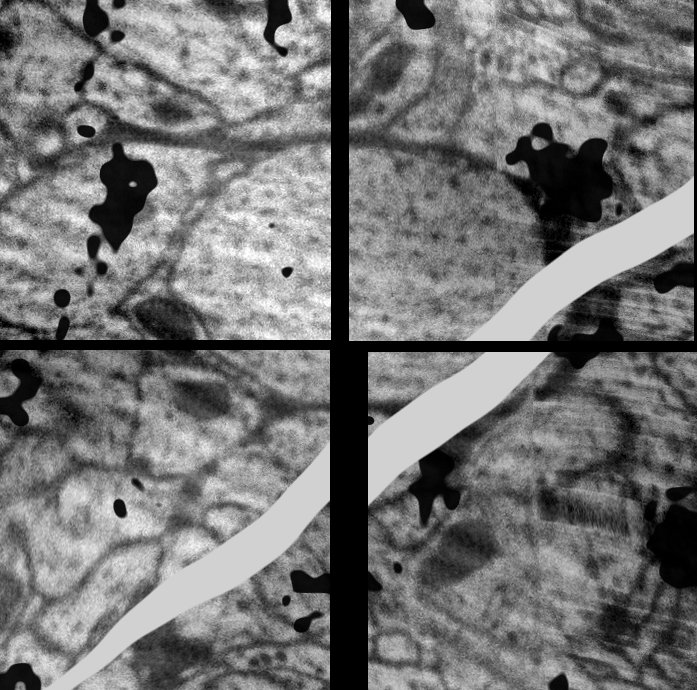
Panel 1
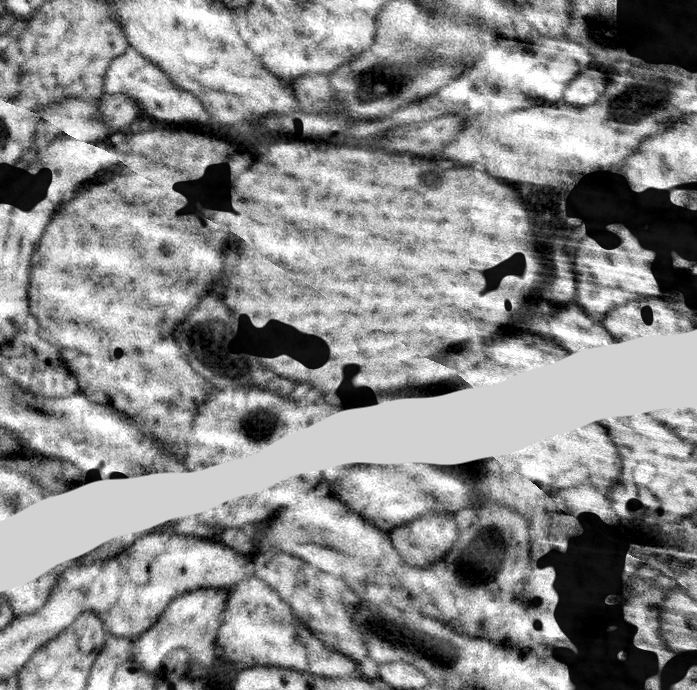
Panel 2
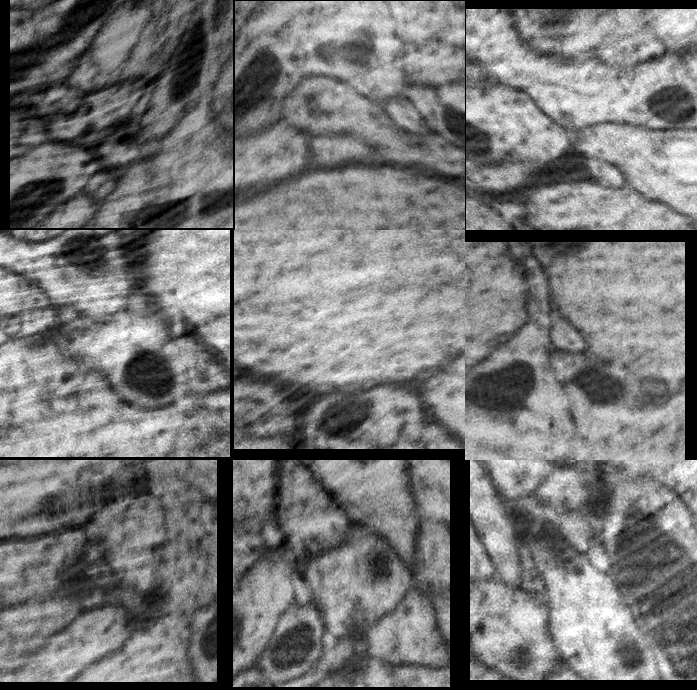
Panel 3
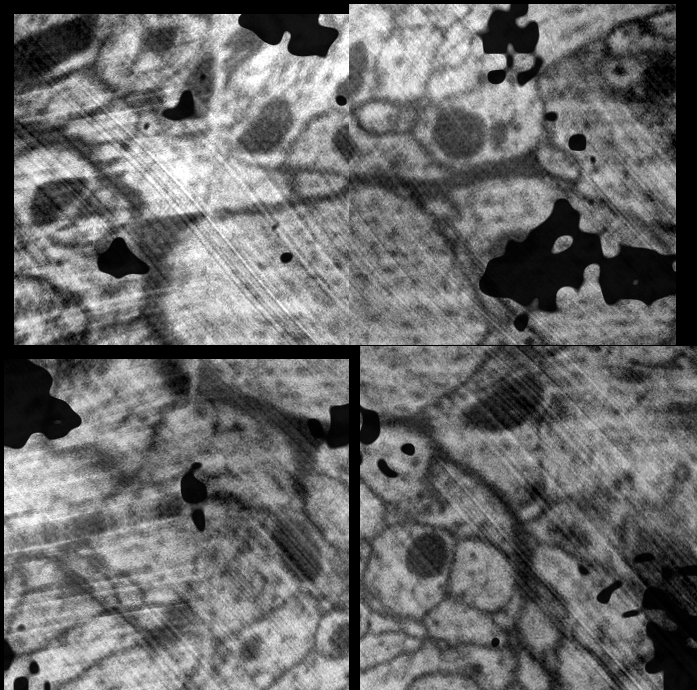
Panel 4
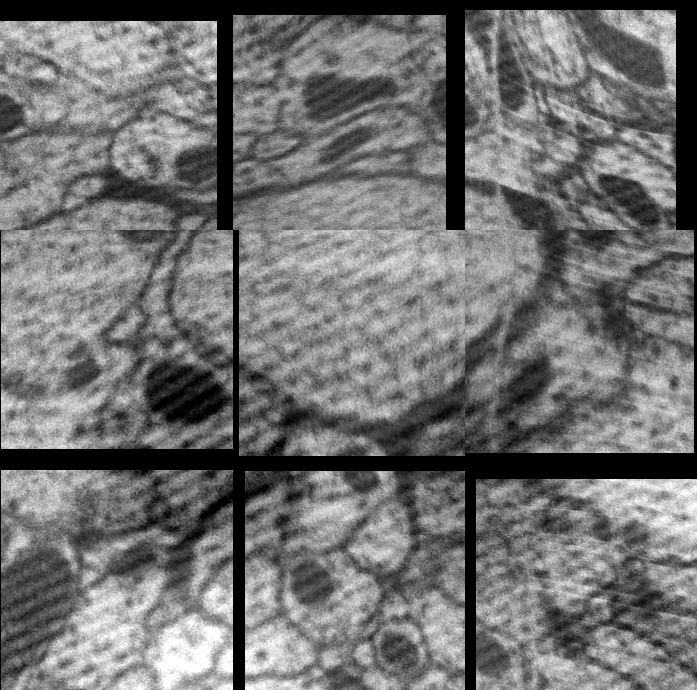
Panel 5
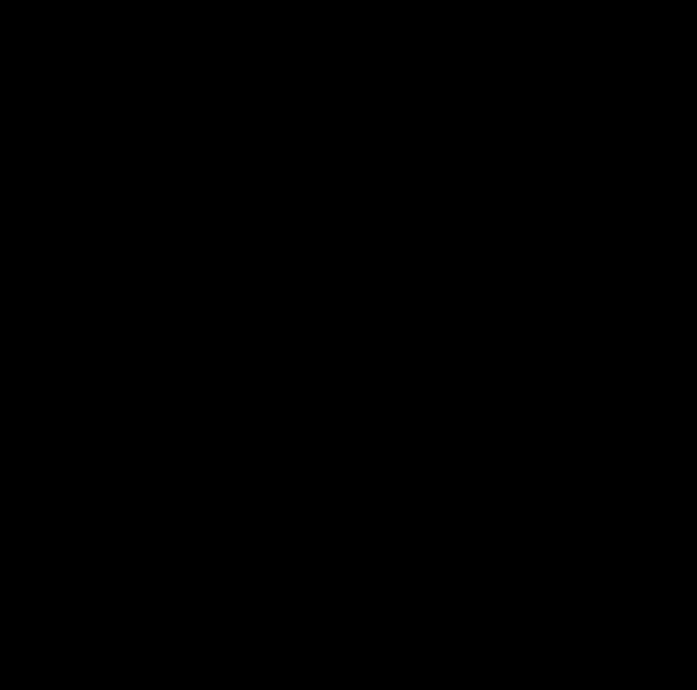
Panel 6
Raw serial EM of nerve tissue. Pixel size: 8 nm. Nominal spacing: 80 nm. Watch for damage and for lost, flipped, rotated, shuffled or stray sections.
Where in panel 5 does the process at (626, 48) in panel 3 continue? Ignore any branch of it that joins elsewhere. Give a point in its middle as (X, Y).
(17, 64)

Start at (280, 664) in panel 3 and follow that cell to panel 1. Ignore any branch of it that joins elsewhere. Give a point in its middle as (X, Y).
(396, 648)

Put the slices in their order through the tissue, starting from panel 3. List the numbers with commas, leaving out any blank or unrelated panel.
3, 5, 4, 1, 2

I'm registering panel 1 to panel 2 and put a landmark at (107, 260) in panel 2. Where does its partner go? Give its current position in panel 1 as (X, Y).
(62, 256)

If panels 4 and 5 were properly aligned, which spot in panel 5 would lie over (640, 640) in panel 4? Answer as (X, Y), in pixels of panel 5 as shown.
(70, 651)

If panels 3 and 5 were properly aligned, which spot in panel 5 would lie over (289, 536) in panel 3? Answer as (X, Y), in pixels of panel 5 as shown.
(400, 561)

